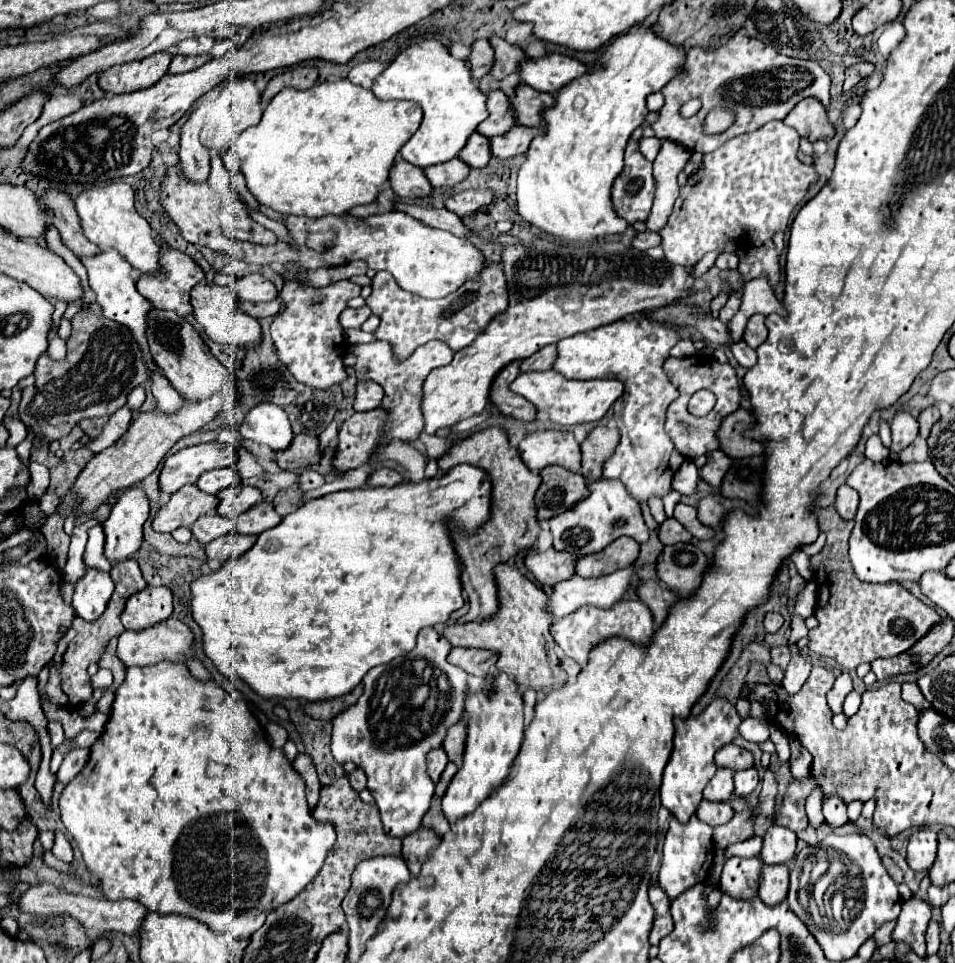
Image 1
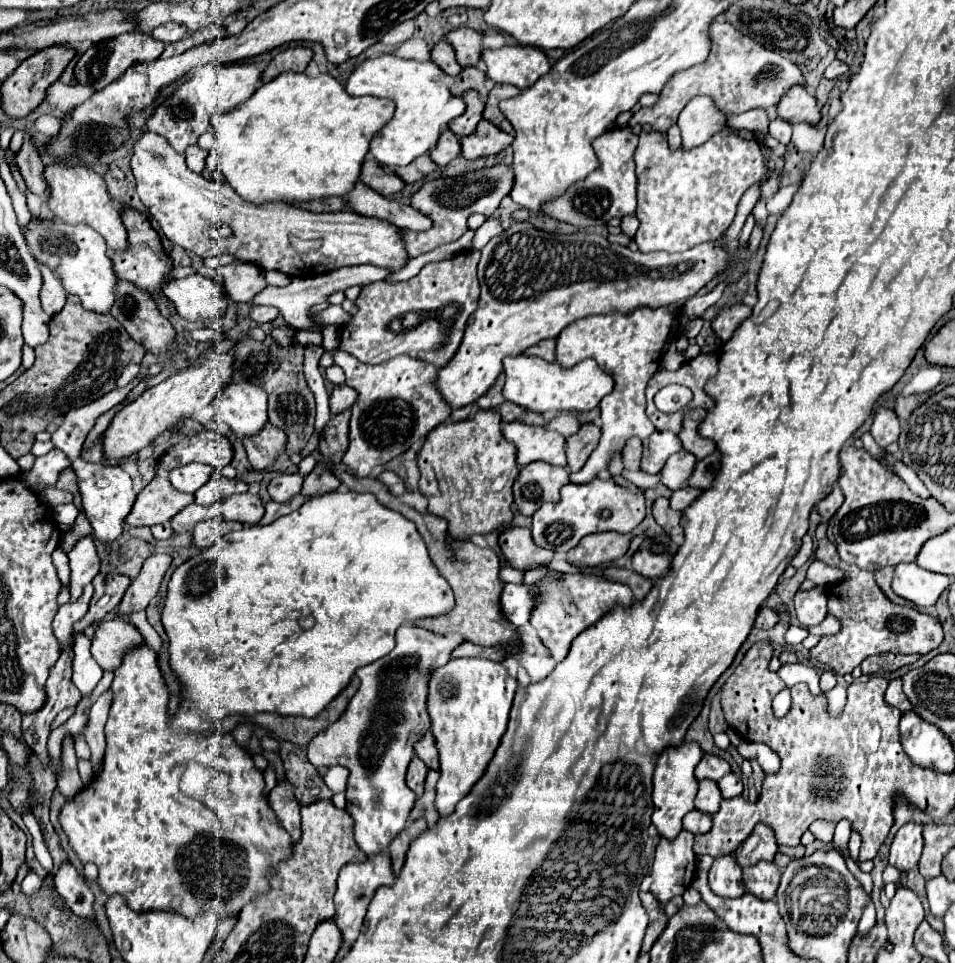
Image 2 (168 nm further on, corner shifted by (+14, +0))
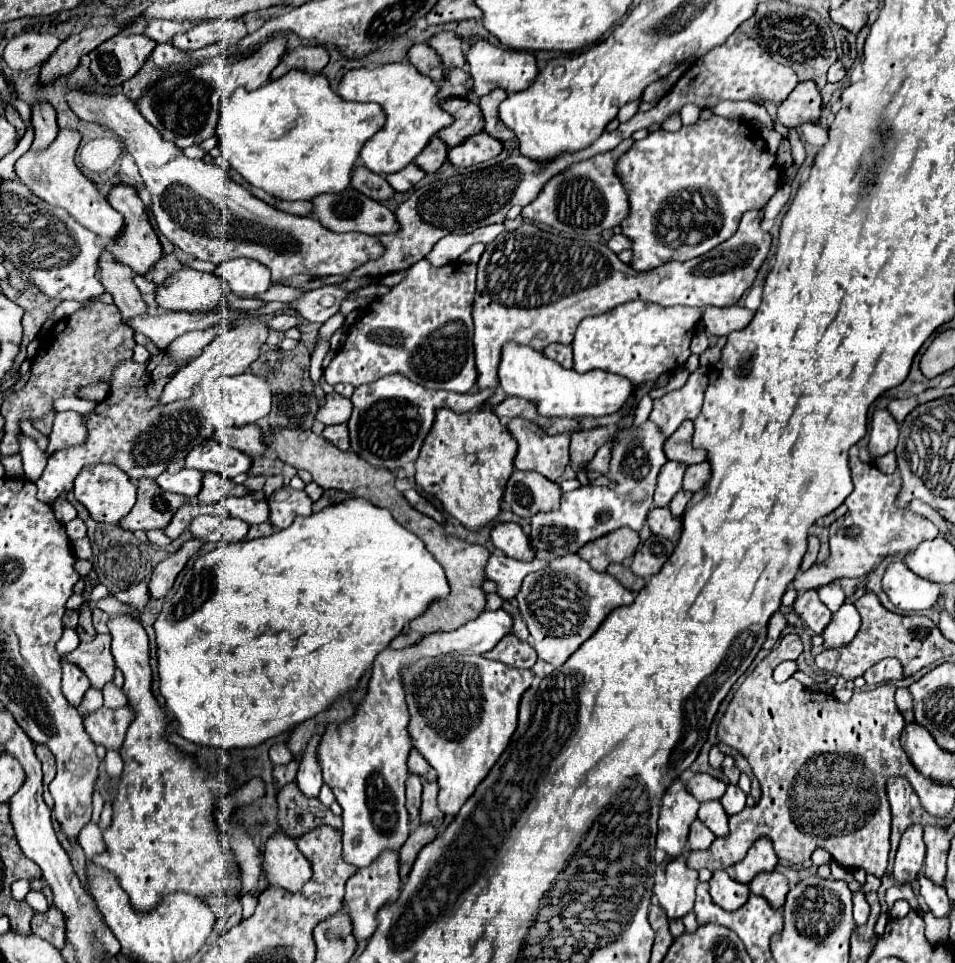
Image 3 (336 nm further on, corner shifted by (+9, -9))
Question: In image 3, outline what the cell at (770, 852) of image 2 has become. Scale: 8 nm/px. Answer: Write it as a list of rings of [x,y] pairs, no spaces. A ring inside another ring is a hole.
[[[767,837],[757,839],[757,843],[747,851],[745,859],[735,865],[735,879],[739,883],[749,885],[757,873],[773,871],[777,865],[777,855],[773,851],[773,843]]]

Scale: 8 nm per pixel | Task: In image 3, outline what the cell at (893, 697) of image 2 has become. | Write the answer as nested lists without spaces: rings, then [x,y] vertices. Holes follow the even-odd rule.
[[[897,689],[895,699],[897,699],[897,707],[899,707],[901,715],[905,717],[905,721],[913,723],[913,697],[911,697],[911,693],[907,689]]]

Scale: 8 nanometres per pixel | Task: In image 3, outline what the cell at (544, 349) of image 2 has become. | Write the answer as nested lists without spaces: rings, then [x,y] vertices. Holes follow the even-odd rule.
[[[549,345],[543,353],[545,353],[549,359],[557,361],[561,367],[573,369],[573,351],[571,351],[569,345]]]

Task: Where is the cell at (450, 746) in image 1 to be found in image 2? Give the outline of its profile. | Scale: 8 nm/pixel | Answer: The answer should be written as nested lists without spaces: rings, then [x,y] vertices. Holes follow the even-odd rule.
[[[426,732],[414,746],[416,750],[416,756],[424,760],[424,764],[428,768],[434,768],[434,770],[440,770],[440,762],[438,762],[438,748],[436,748],[436,740],[434,740],[434,734],[432,732]]]

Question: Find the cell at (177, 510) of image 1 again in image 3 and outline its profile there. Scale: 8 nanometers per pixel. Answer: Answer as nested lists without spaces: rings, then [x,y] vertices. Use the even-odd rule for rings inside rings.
[[[139,479],[137,485],[137,503],[135,507],[121,519],[119,527],[129,531],[149,531],[149,529],[163,529],[169,525],[175,511],[185,505],[187,499],[183,499],[177,493],[163,491],[157,487],[153,479]]]

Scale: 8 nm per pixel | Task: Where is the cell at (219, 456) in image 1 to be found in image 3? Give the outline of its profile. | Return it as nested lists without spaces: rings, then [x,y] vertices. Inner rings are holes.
[[[209,439],[209,443],[195,447],[185,459],[185,467],[193,467],[203,473],[215,471],[225,475],[227,479],[233,479],[239,473],[247,473],[251,469],[251,463],[253,459],[249,455],[245,455],[243,451],[225,447],[215,439]]]

